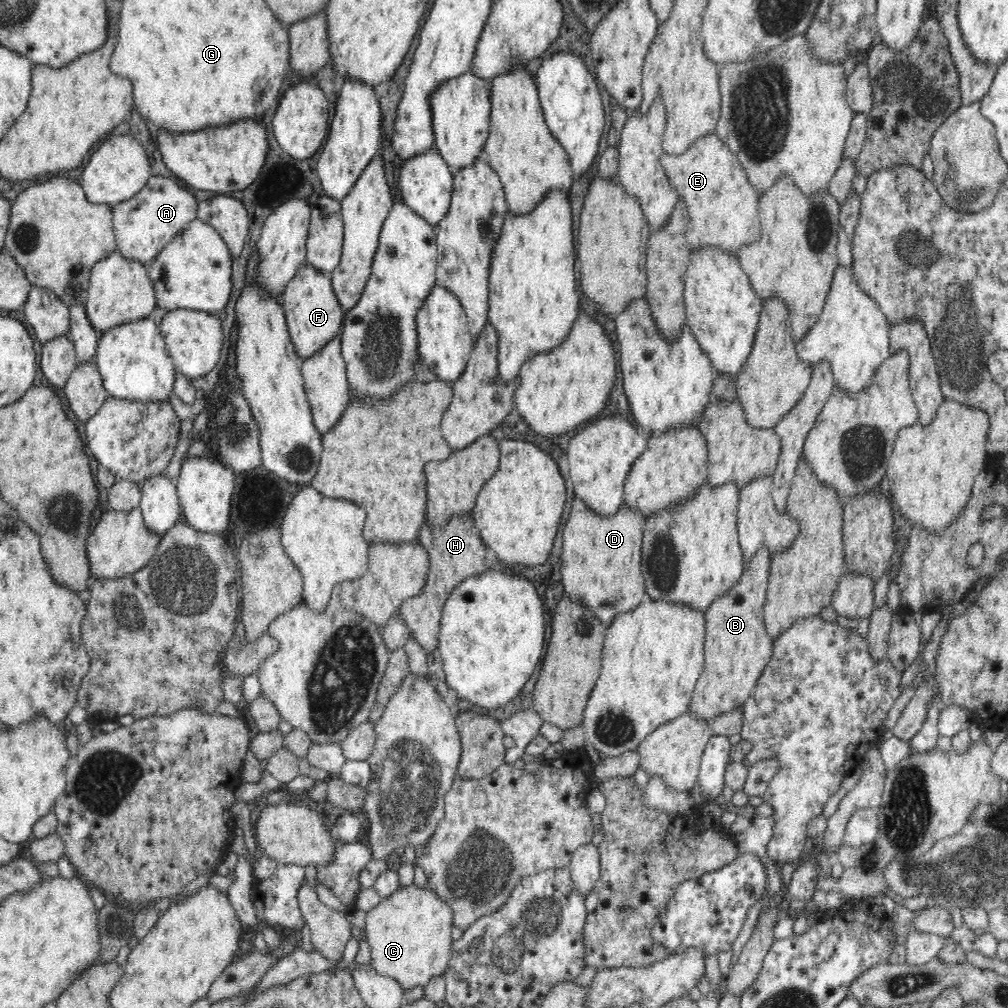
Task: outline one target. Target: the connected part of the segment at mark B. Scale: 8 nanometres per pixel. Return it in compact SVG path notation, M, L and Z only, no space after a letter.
M765 546L752 556L750 562L744 563L744 572L734 588L728 590L728 594L717 599L705 612L705 664L696 680L694 692L689 704L689 711L697 718L703 718L707 722L722 716L724 712L743 708L746 700L750 698L754 684L758 682L765 666L773 653L773 639L767 635L764 626L763 610L767 596L771 555Z

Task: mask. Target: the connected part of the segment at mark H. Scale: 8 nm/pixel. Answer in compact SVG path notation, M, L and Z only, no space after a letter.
M454 514L442 526L429 526L427 520L425 520L420 528L418 541L429 554L426 584L422 588L422 594L410 596L410 598L404 600L405 604L402 604L399 615L411 630L411 638L419 646L422 646L427 654L430 654L438 646L438 630L440 618L446 605L446 598L452 594L452 590L462 580L486 572L486 546L482 542L479 530L475 527L475 520L470 514Z

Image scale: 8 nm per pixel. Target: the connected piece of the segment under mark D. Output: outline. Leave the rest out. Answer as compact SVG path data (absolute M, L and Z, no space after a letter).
M574 496L569 519L562 530L563 592L597 615L608 628L616 614L636 609L646 599L641 548L645 519L625 502L614 516L600 516Z

